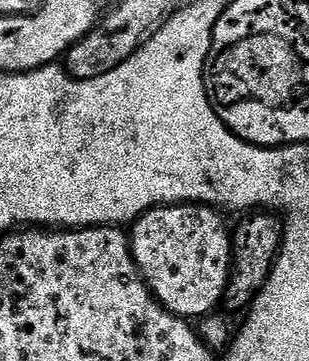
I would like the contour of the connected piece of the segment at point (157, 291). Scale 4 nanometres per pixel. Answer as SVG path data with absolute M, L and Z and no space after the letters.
M162 204L142 213L131 225L132 257L138 270L159 304L175 316L203 318L215 313L223 301L228 276L232 273L232 232L220 216L223 215L207 204Z

